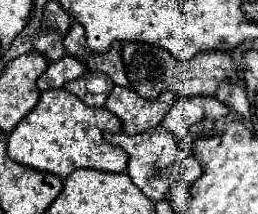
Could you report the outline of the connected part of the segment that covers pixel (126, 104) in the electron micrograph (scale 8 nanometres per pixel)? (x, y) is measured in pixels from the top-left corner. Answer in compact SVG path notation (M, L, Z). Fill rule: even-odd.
M114 86L104 108L114 112L122 120L126 134L140 134L158 126L172 104L174 94L168 90L162 92L156 100L146 100L138 96L132 88Z

